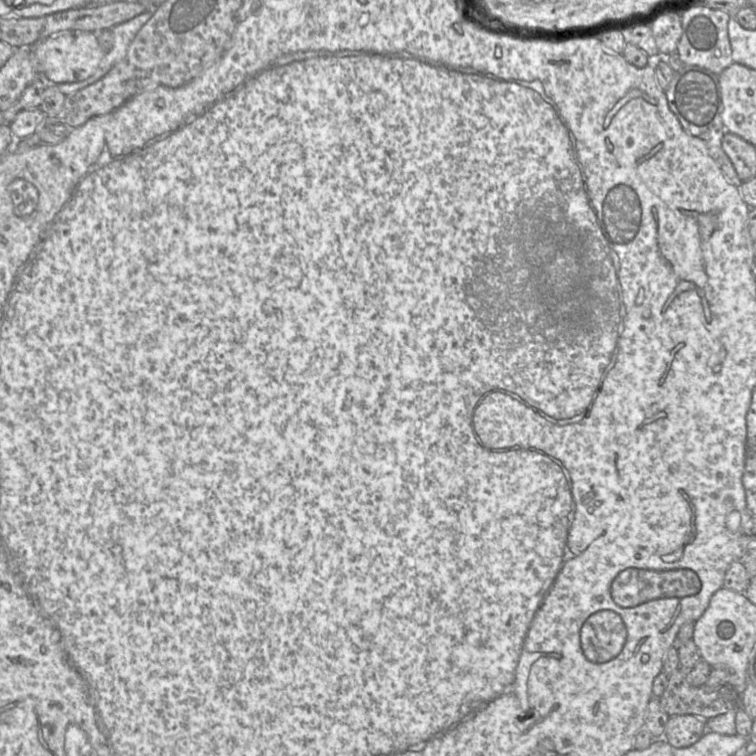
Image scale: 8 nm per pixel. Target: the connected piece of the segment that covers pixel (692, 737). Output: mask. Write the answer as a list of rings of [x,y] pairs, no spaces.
[[[672,715],[666,724],[663,738],[673,747],[688,747],[706,731],[706,721],[695,715]]]

